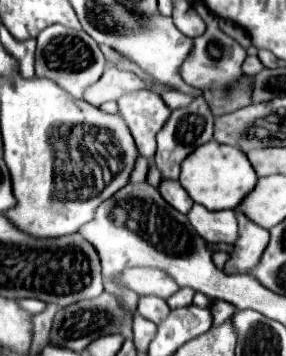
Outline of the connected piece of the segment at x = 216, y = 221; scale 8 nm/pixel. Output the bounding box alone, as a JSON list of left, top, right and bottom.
[188,205,238,243]

